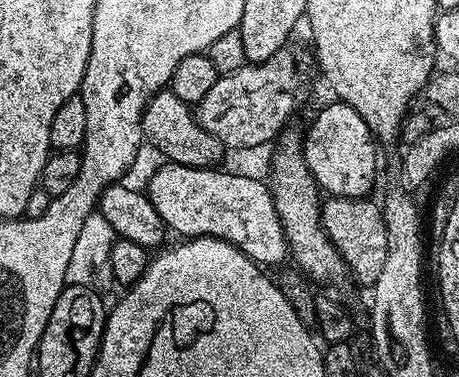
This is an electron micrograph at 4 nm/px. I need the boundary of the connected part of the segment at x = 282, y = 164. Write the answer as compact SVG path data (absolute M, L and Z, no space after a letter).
M285 130L275 144L276 156L272 159L272 179L270 186L278 217L282 221L284 236L288 242L288 253L293 263L309 280L320 283L332 283L346 275L344 258L338 249L328 240L326 229L322 225L320 204L322 192L316 185L316 178L304 160L304 144L301 132Z

